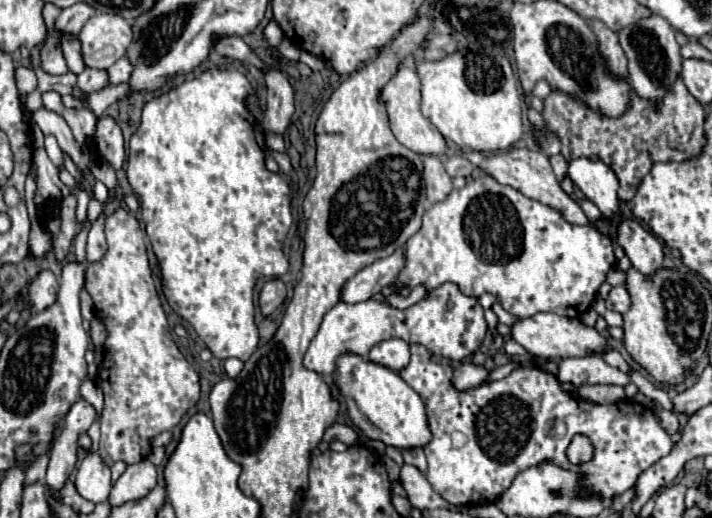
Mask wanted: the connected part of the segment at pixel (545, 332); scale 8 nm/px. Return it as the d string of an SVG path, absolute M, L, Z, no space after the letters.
M538 312L530 318L516 320L510 328L510 334L532 356L544 356L544 358L554 358L554 360L568 358L568 356L586 356L592 352L598 354L600 350L606 348L606 340L594 328L586 328L576 318L564 318L564 316L550 314L550 312Z

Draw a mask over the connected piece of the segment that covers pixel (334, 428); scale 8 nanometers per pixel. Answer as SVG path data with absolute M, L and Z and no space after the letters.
M332 424L330 428L326 428L324 432L324 442L332 442L332 440L340 440L344 444L356 444L358 442L358 434L356 430L352 430L350 426L342 426L342 424Z

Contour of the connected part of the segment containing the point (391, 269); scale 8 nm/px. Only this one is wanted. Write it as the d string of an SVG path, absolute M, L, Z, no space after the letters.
M396 250L392 256L372 262L370 266L362 268L356 276L352 276L342 286L340 300L346 304L370 300L374 292L382 290L384 286L390 286L396 280L402 266L404 266L404 252L402 250Z

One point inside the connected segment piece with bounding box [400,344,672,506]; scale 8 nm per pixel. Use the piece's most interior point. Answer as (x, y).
(517, 422)

